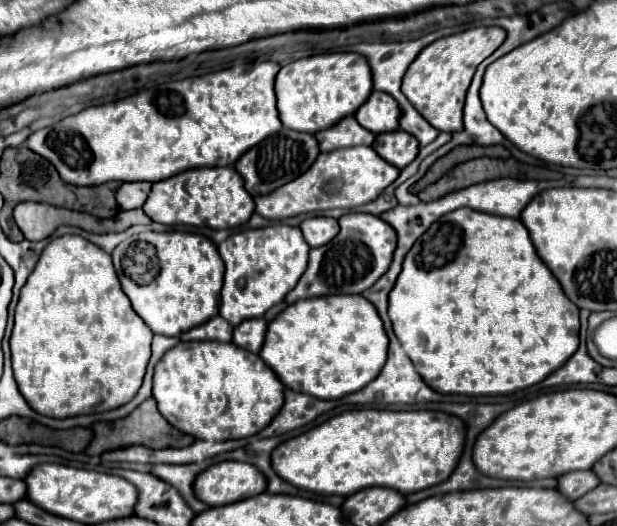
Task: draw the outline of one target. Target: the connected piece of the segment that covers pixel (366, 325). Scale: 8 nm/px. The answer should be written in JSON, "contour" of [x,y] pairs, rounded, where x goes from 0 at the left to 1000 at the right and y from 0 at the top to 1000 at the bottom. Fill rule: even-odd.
{"contour":[[[577,559],[496,567],[467,582],[434,616],[421,681],[464,738],[545,760],[603,726],[626,688],[626,669],[629,639],[609,586]]]}

